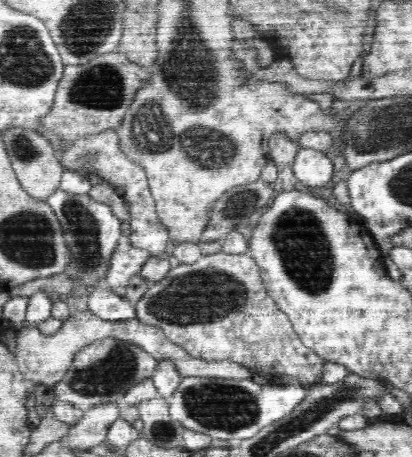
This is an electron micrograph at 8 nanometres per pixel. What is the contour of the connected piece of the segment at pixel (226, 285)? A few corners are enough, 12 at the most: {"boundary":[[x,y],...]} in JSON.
{"boundary":[[250,251],[149,284],[138,321],[194,358],[304,387],[302,344]]}

